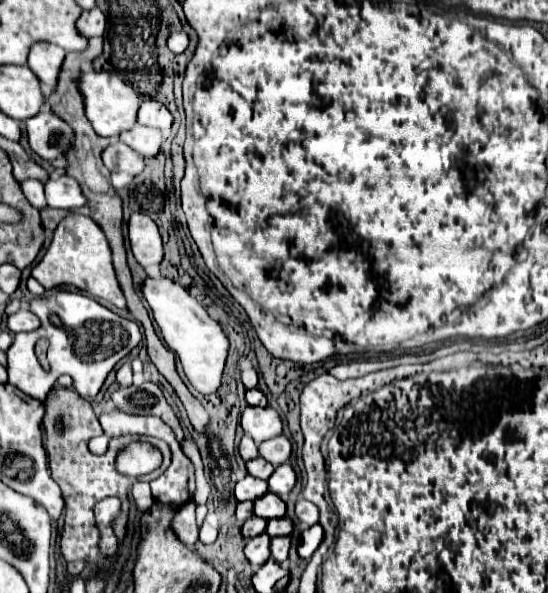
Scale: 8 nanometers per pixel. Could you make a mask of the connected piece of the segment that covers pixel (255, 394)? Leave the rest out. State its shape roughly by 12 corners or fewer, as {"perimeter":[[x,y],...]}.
{"perimeter":[[258,388],[246,392],[248,406],[268,406]]}

